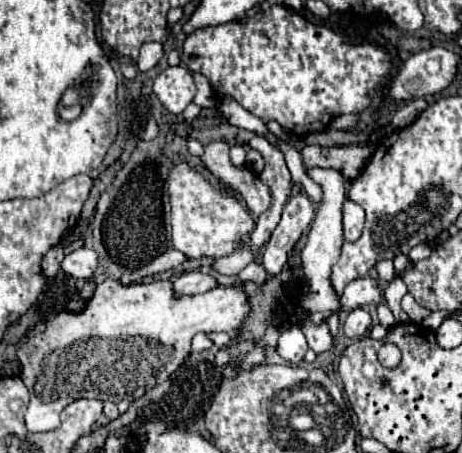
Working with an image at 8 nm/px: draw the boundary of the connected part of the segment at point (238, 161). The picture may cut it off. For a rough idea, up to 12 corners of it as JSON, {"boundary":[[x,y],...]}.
{"boundary":[[246,144],[230,148],[230,160],[236,168],[244,168]]}

